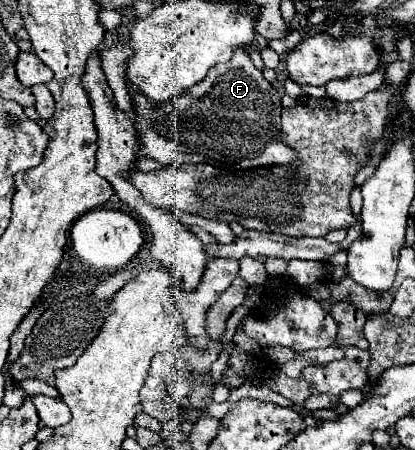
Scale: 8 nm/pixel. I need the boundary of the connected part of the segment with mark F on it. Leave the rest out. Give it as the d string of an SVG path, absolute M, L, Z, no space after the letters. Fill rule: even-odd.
M237 48L233 58L225 64L217 64L211 68L203 82L195 84L169 104L151 104L147 96L139 96L139 92L131 92L131 84L127 84L133 108L135 108L135 128L139 140L139 156L153 158L163 166L183 166L183 164L213 164L217 168L227 170L247 170L255 166L269 164L293 164L295 152L281 142L281 98L275 88L263 78L263 74L253 66L249 54L243 48Z

